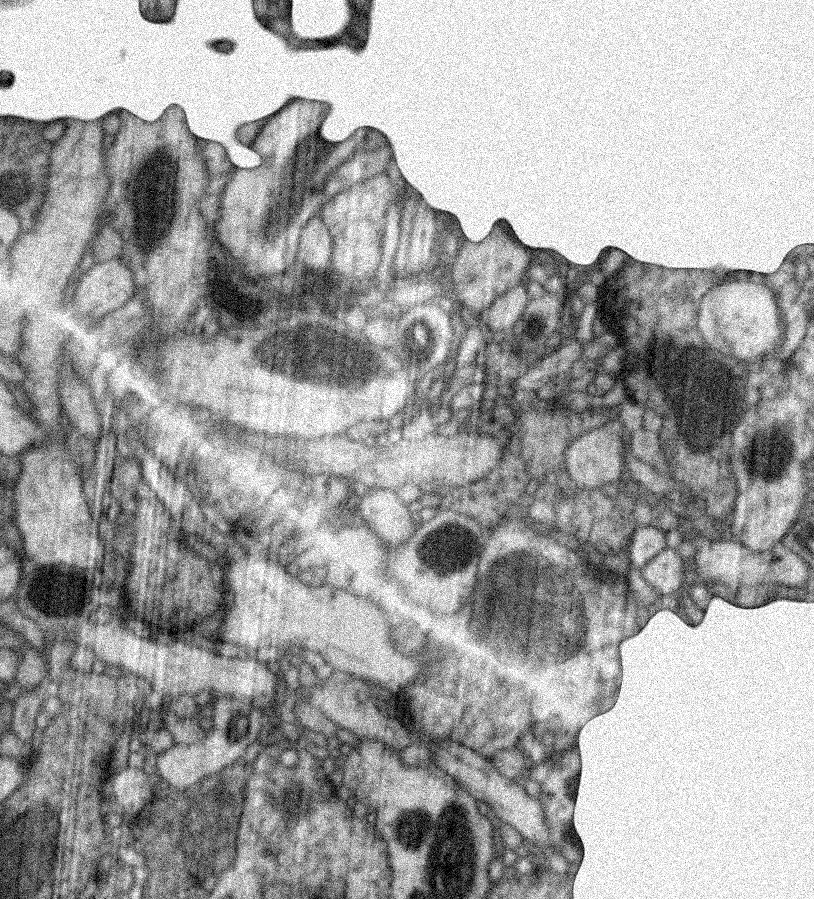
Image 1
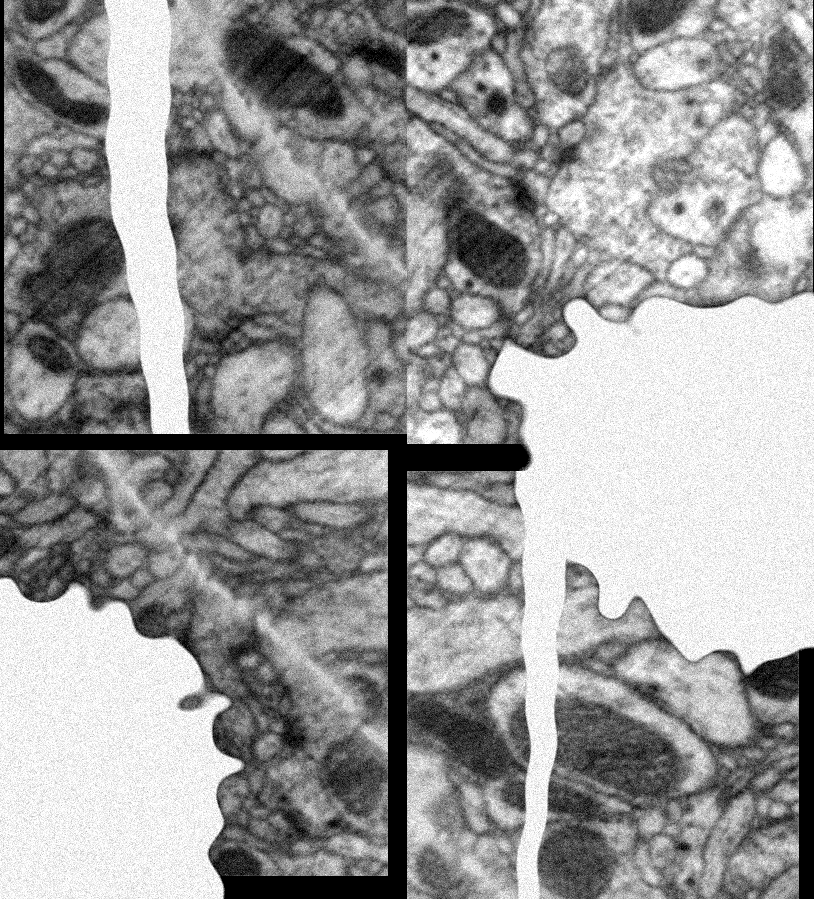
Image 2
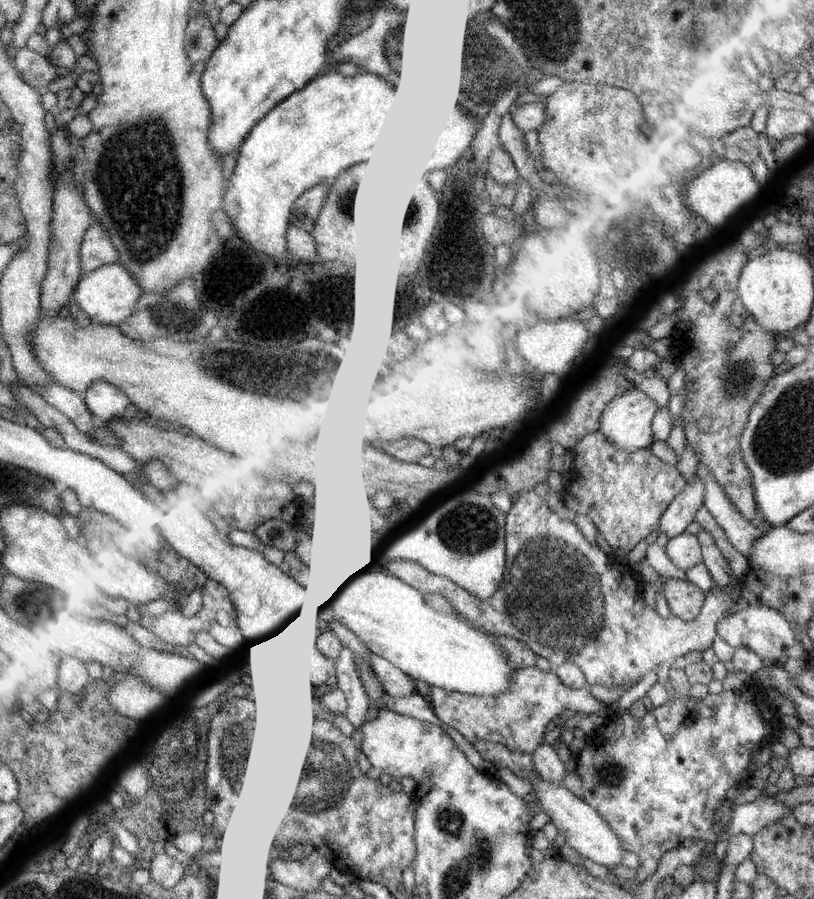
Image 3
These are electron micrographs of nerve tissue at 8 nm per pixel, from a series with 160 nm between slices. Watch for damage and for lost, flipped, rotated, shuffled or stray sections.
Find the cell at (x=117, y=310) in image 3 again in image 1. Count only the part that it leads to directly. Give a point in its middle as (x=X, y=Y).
(x=104, y=286)

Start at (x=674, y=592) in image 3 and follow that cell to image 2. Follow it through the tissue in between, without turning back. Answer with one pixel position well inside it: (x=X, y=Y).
(x=617, y=283)

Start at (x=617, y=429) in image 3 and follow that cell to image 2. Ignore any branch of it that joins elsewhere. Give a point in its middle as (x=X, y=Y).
(x=780, y=175)

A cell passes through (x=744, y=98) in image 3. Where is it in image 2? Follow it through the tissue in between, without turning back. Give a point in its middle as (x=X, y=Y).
(x=337, y=163)

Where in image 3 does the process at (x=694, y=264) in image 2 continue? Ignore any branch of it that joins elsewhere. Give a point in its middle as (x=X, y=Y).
(x=684, y=550)

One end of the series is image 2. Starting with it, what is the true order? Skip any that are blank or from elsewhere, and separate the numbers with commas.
2, 1, 3

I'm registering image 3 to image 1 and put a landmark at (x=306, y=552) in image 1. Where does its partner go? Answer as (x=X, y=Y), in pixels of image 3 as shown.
(x=291, y=553)

